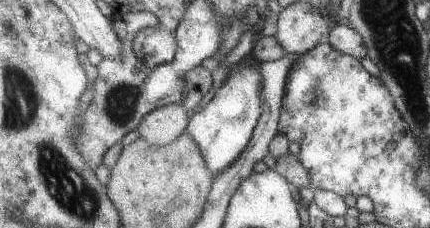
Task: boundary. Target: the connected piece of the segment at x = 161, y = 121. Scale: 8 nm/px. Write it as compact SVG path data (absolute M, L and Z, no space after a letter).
M183 103L156 107L143 120L140 135L149 143L165 147L188 131L191 120L192 112Z

